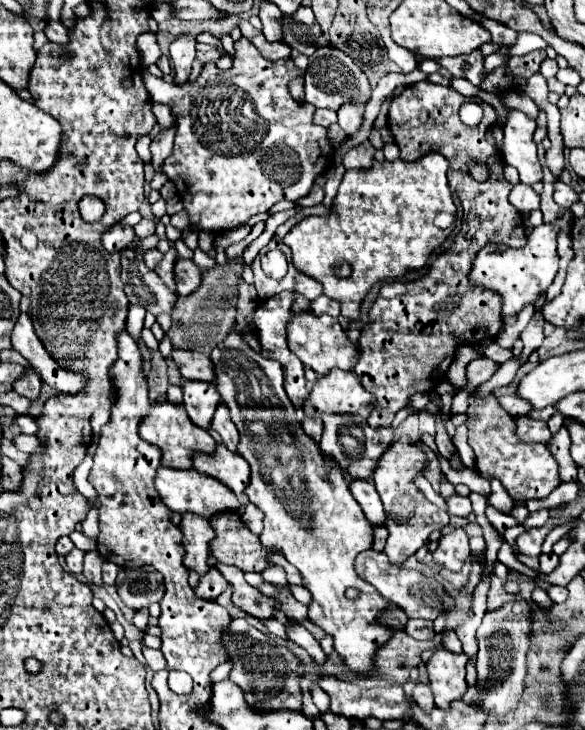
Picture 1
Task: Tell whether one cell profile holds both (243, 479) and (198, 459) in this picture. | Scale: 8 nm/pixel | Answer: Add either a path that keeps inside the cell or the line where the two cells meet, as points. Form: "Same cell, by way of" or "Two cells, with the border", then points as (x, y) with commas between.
Same cell, by way of (240, 475)

